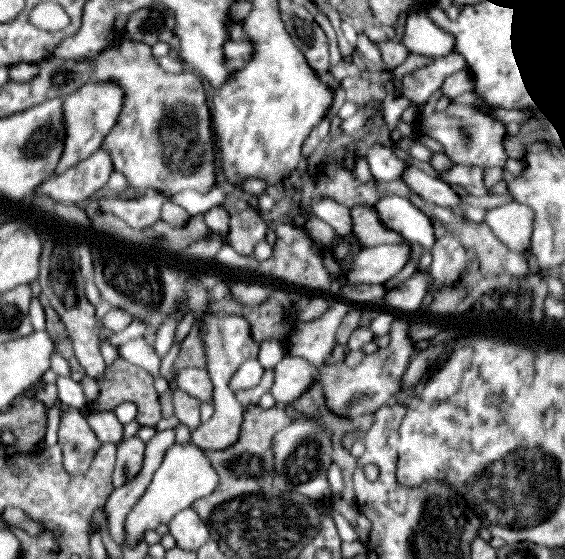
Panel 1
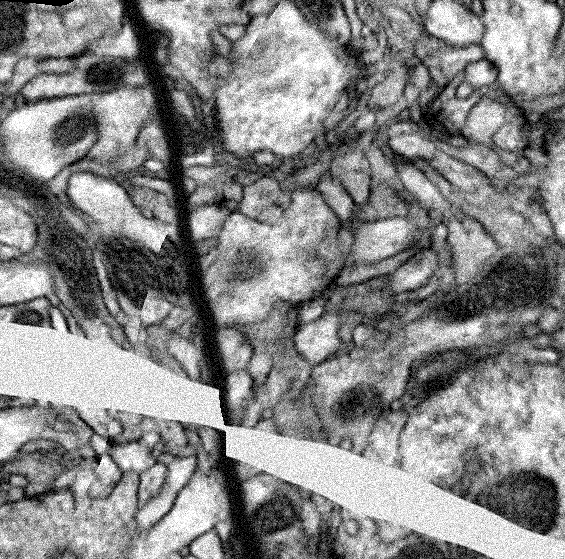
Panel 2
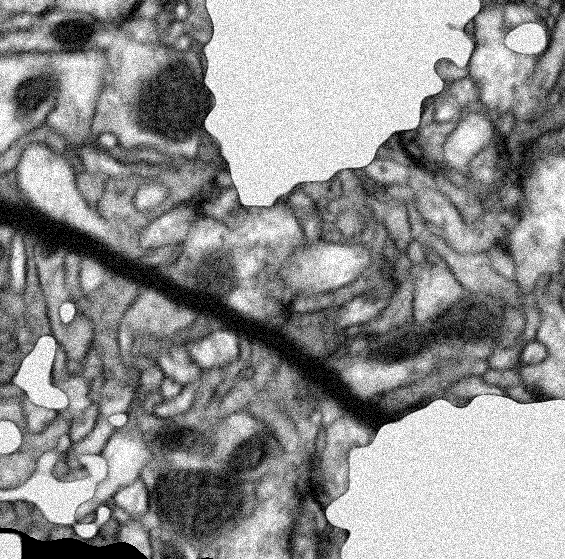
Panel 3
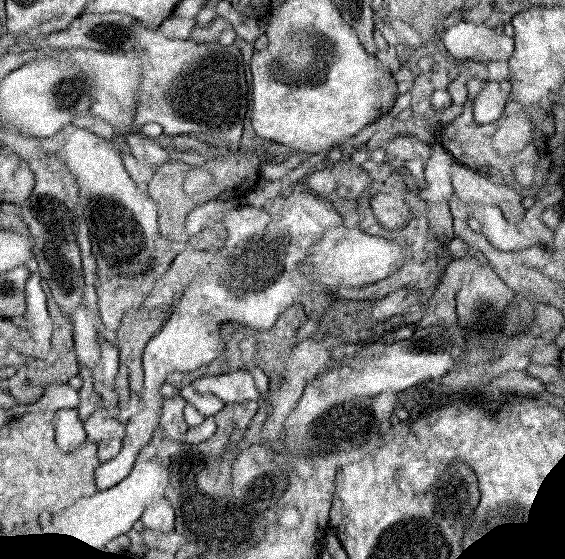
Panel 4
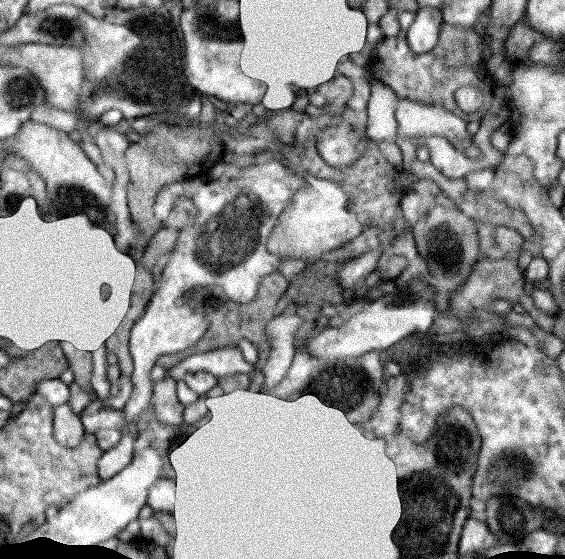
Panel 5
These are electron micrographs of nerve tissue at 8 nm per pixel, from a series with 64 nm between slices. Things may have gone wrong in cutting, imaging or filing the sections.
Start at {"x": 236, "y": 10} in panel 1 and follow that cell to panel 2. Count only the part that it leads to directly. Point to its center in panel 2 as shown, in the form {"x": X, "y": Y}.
{"x": 234, "y": 32}

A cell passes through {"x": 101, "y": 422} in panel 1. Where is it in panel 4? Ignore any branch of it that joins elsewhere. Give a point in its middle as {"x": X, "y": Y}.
{"x": 99, "y": 430}

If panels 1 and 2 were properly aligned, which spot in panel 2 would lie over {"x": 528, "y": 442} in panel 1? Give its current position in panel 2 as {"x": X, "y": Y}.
{"x": 523, "y": 467}

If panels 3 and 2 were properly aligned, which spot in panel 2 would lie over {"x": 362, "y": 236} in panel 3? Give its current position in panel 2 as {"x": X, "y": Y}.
{"x": 395, "y": 212}

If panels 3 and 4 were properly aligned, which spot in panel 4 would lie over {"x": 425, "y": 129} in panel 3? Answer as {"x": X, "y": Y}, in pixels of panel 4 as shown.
{"x": 465, "y": 129}

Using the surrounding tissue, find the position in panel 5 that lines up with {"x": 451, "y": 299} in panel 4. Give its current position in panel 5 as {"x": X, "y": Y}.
{"x": 409, "y": 233}

